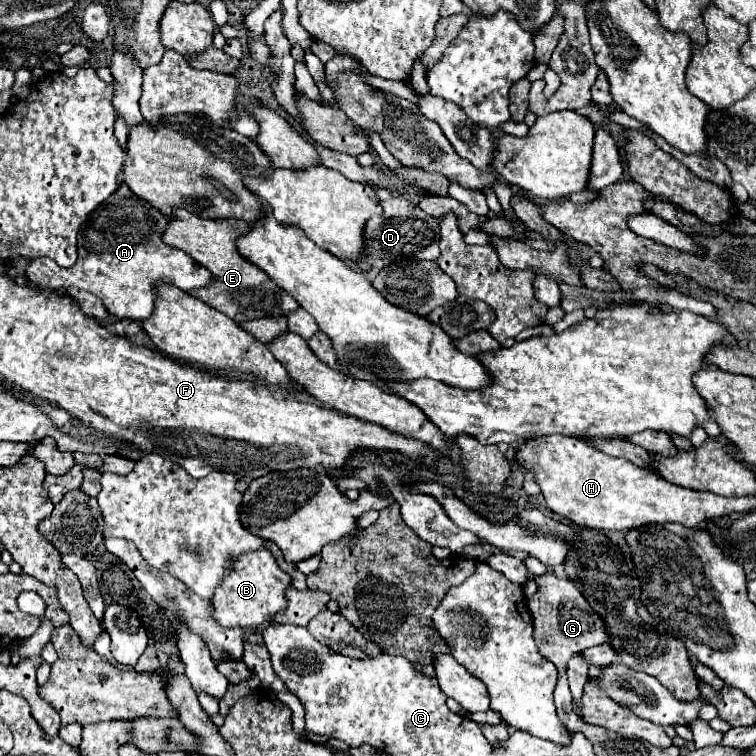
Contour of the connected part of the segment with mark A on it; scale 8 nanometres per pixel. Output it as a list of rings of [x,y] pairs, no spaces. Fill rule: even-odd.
[[[120,184],[120,188],[88,216],[88,222],[80,226],[78,260],[74,266],[62,268],[54,260],[36,258],[28,264],[26,278],[32,284],[52,290],[68,286],[88,290],[98,296],[108,314],[116,316],[118,320],[144,320],[154,308],[156,282],[166,282],[180,290],[192,290],[202,288],[210,280],[210,272],[190,260],[186,252],[168,248],[164,242],[160,242],[166,224],[166,216],[162,216],[148,202],[136,198],[128,186]]]

